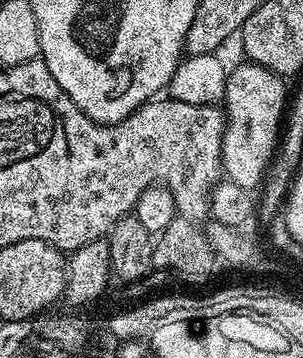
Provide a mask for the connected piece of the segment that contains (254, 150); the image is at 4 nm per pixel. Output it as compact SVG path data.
M245 60L242 63L242 66L237 66L234 70L232 67L225 79L223 99L225 131L221 141L221 169L224 177L234 181L240 188L256 191L264 183L266 173L277 152L277 144L283 129L283 119L287 113L286 79L254 62Z

